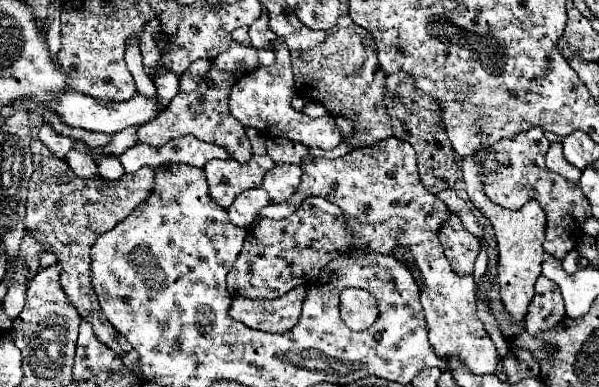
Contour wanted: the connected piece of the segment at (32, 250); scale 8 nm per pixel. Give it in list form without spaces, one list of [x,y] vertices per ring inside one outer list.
[[[26,233],[22,239],[20,253],[30,269],[30,277],[34,277],[34,273],[38,273],[38,269],[40,269],[40,253],[42,251],[44,251],[42,245],[38,245],[38,241],[34,241],[34,237],[30,237],[30,233]]]

